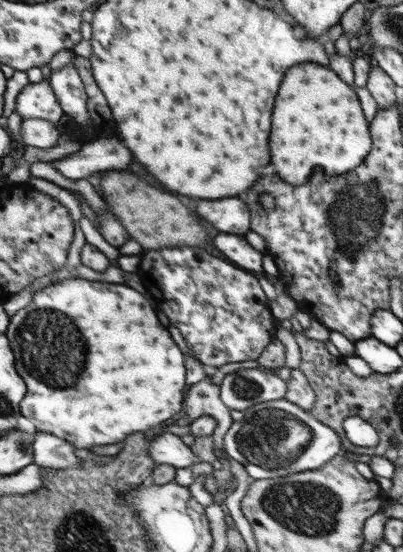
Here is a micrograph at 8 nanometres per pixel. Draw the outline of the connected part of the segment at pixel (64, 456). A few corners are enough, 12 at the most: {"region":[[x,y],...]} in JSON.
{"region":[[35,432],[34,465],[71,470],[73,445]]}

